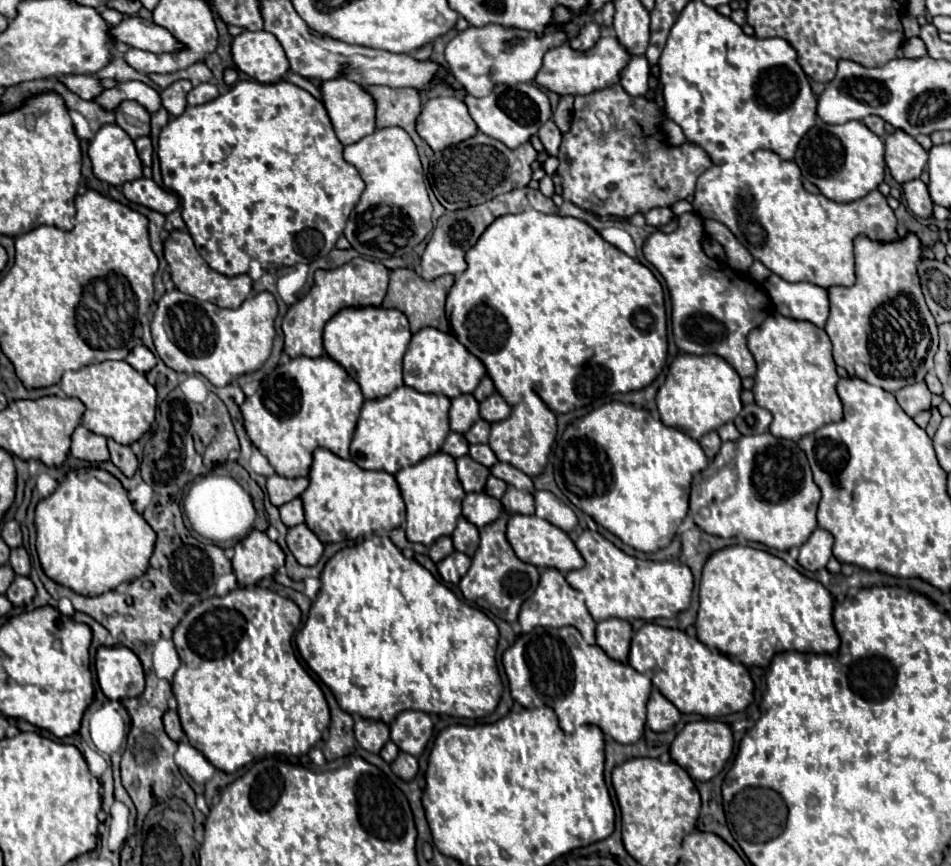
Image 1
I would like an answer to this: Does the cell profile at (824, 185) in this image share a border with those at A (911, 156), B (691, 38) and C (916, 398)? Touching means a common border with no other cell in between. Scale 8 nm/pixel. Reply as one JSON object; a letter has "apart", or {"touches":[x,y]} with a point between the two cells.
{"A":{"touches":[884,153]},"B":{"touches":[801,139]},"C":"apart"}

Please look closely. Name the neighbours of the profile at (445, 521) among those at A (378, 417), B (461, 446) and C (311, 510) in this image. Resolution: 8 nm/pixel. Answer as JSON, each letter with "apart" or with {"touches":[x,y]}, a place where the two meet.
{"A":{"touches":[416,462]},"B":{"touches":[447,454]},"C":{"touches":[401,498]}}

